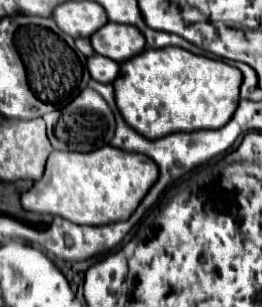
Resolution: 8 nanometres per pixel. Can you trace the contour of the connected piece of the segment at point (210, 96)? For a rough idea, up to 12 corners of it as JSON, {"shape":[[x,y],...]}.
{"shape":[[146,49],[114,81],[146,139],[224,127],[242,73]]}

